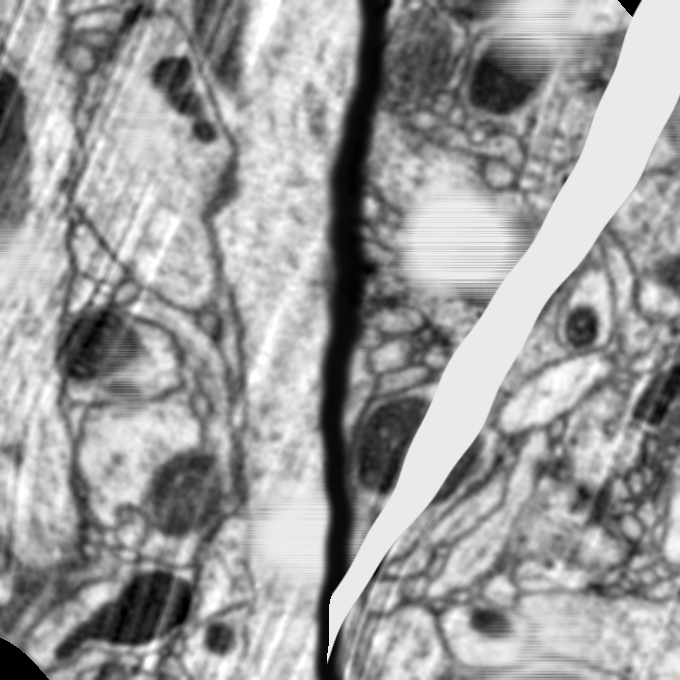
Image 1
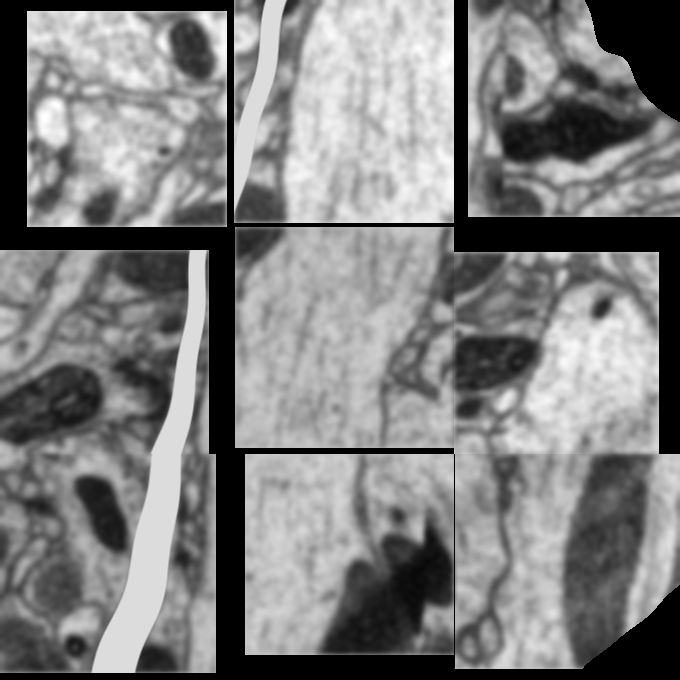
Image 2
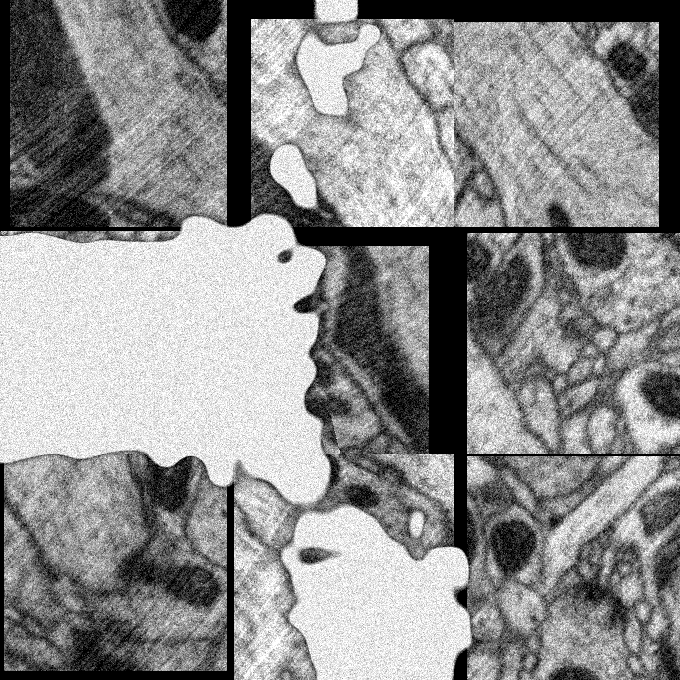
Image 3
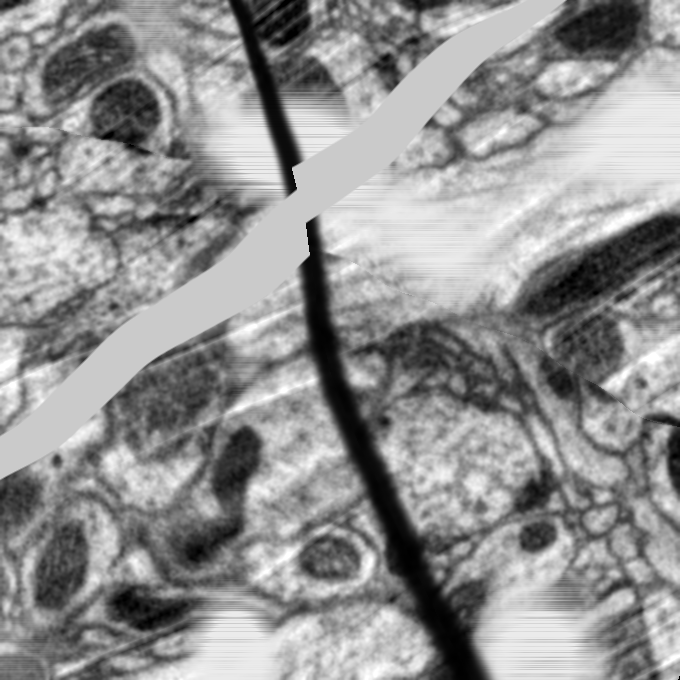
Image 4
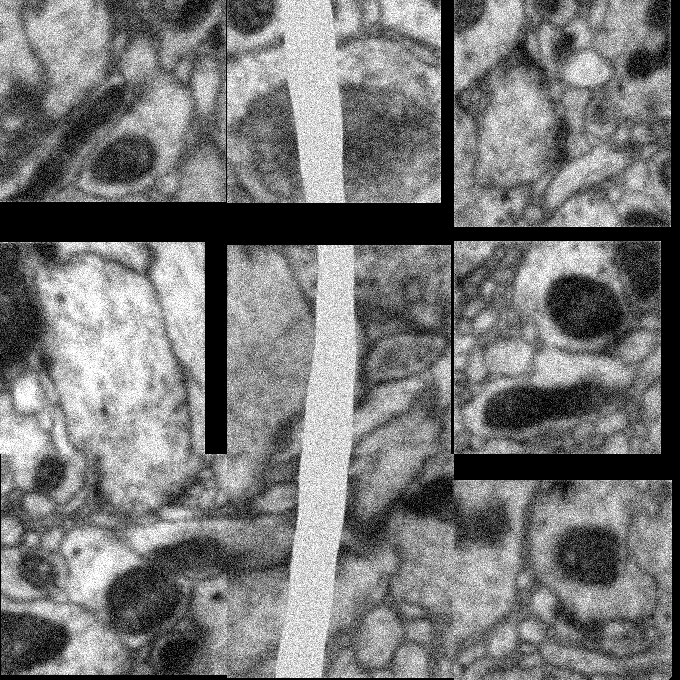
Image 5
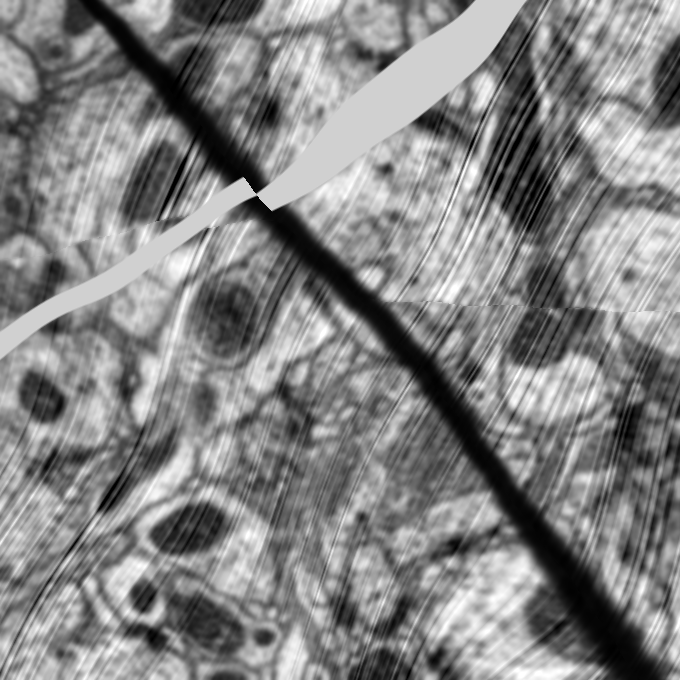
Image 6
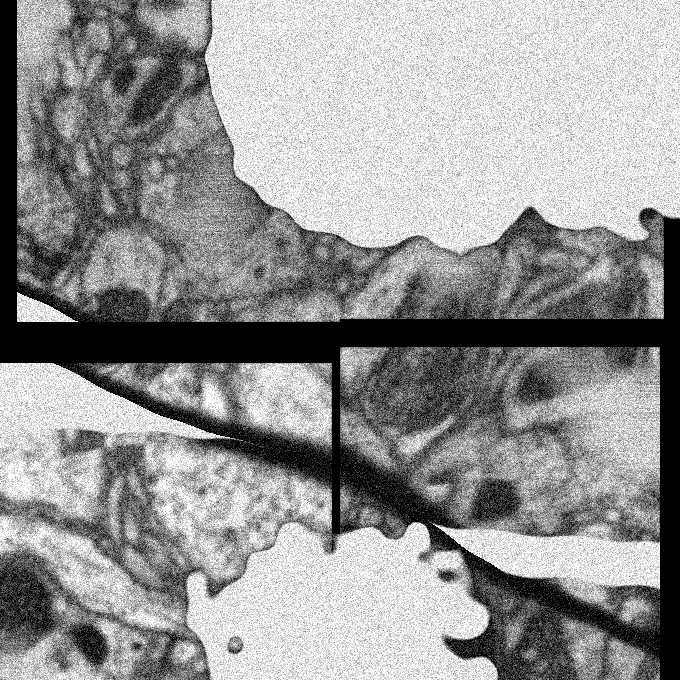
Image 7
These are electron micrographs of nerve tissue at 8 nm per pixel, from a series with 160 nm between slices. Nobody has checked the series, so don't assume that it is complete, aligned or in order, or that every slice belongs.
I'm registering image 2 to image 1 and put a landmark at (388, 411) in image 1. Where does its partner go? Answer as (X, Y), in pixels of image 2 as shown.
(256, 244)

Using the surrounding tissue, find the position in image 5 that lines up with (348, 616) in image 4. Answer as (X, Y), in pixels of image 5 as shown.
(58, 154)

